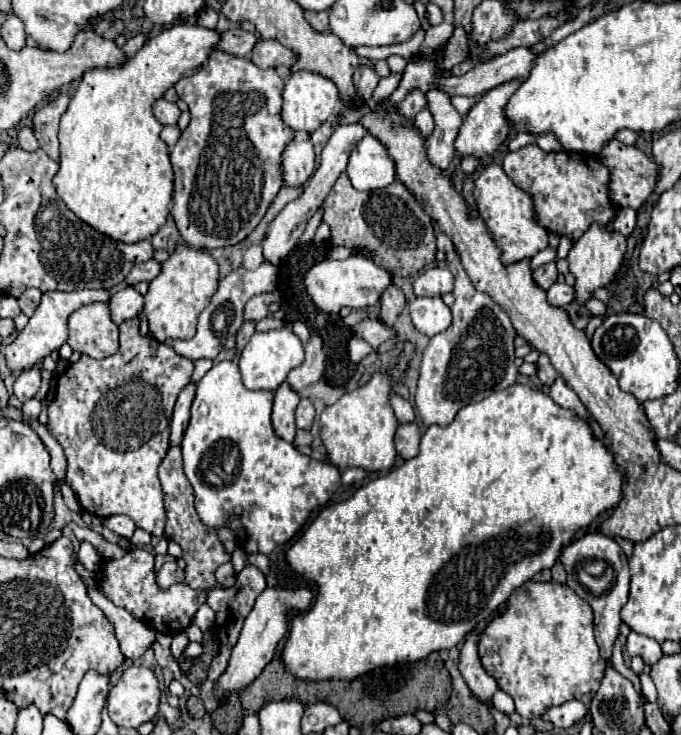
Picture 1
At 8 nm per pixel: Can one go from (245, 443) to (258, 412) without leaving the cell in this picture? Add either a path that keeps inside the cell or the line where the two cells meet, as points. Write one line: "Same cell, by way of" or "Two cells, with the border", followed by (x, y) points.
Same cell, by way of (252, 428)

